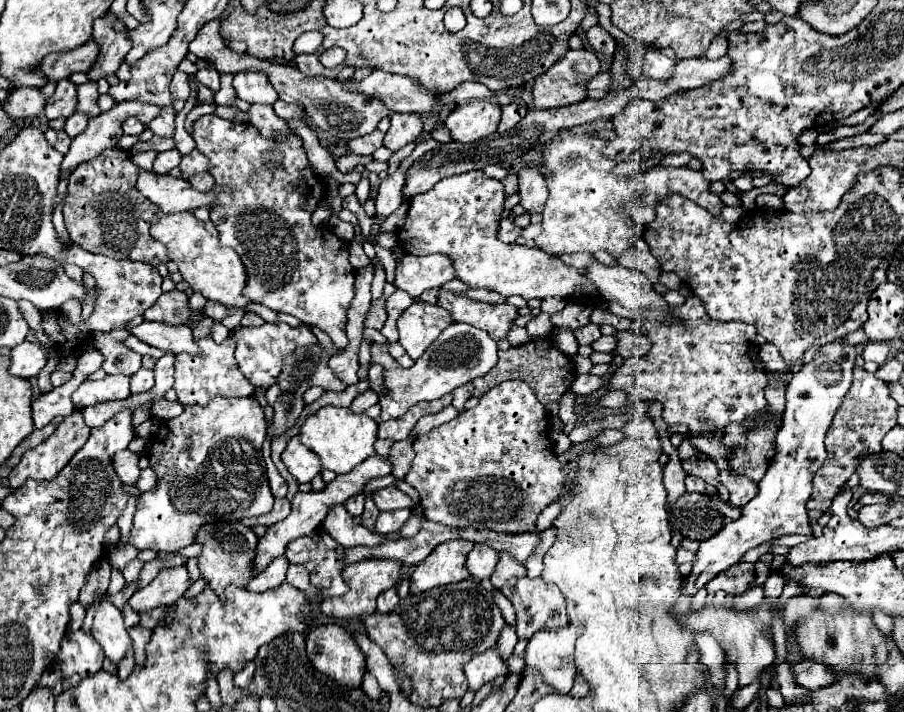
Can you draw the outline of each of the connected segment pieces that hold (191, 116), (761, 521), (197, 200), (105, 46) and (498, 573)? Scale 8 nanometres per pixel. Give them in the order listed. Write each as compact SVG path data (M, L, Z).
M200 104L196 105L187 115L185 120L185 129L187 132L192 135L193 133L193 124L195 120L197 120L199 117L206 115L206 114L213 114L216 109L216 104Z
M835 340L831 344L821 346L821 352L813 358L813 362L805 364L793 376L787 386L787 406L783 414L783 424L777 432L777 454L769 462L765 478L759 482L757 496L743 506L743 514L739 520L723 518L721 532L701 542L697 558L693 562L693 570L683 582L683 594L693 596L721 570L727 570L737 564L747 550L763 544L765 540L785 534L811 534L805 504L811 496L813 476L827 458L827 450L823 444L825 432L831 426L831 420L843 396L851 388L855 356L857 352L853 346L845 346L841 340Z
M141 170L137 188L163 212L183 212L201 206L211 208L215 204L215 198L223 192L221 186L215 186L209 192L199 192L187 180L171 176L155 176L153 172L147 170Z
M107 12L103 18L95 20L93 40L101 44L101 52L99 52L99 60L89 70L89 80L99 80L109 74L115 74L121 60L131 50L131 40L127 36L129 30L127 28L115 30L117 20L119 18L113 12Z
M509 552L499 554L499 564L491 576L491 582L495 588L501 588L509 578L521 578L527 576L527 570L523 564L519 564Z

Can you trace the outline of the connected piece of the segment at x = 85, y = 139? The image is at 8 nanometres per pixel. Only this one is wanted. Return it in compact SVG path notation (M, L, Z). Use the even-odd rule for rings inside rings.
M129 100L129 102L119 102L119 104L115 104L109 112L103 112L103 114L91 118L87 130L81 132L81 134L71 142L71 148L69 148L69 152L65 154L61 172L73 172L81 162L87 162L87 160L91 160L91 158L95 158L95 156L97 156L99 152L103 152L105 148L113 148L113 146L119 142L119 138L123 136L121 124L123 124L125 118L135 116L135 118L139 118L143 124L149 124L149 122L151 122L155 116L159 116L159 114L161 114L161 106L147 104L147 102L141 102L141 100Z

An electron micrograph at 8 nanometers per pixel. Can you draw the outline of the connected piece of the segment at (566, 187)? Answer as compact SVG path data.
M563 128L555 132L555 138L543 150L543 166L551 174L547 180L549 198L543 210L543 232L535 238L535 244L551 256L607 250L619 258L637 240L635 226L643 226L655 220L657 206L671 194L681 194L713 216L721 216L725 208L719 194L711 192L711 182L703 178L699 170L689 166L653 166L641 176L617 176L613 168L619 164L603 154L607 146L605 138L593 134L573 134Z

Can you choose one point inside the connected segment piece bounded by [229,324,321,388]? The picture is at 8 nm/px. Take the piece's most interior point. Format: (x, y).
(260, 352)

